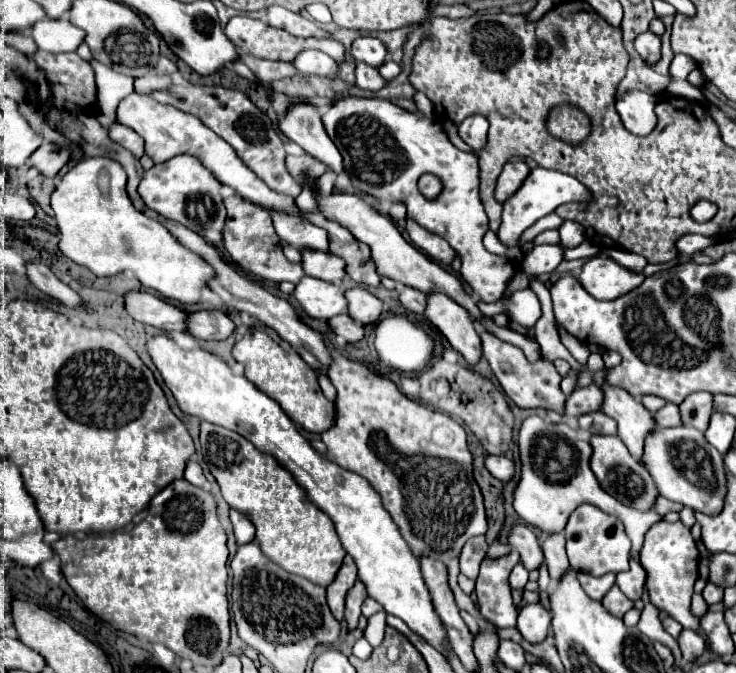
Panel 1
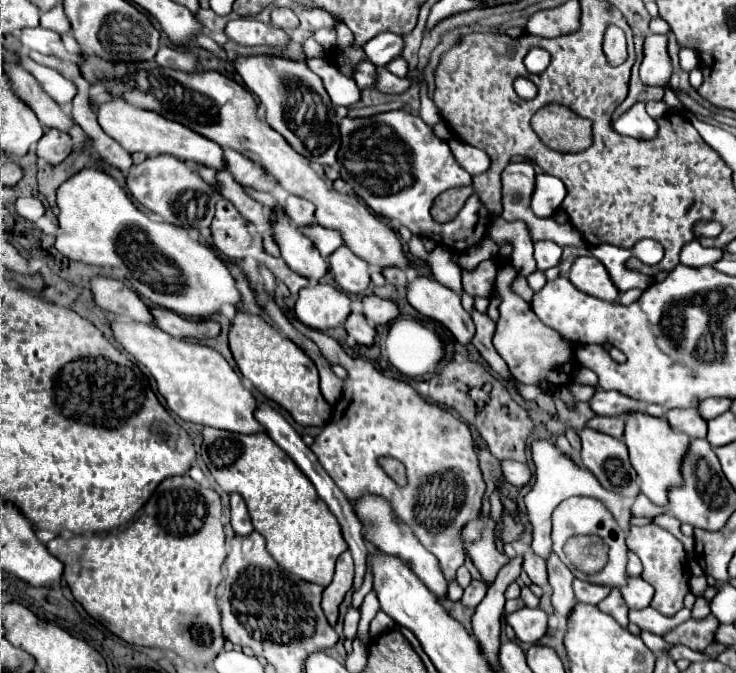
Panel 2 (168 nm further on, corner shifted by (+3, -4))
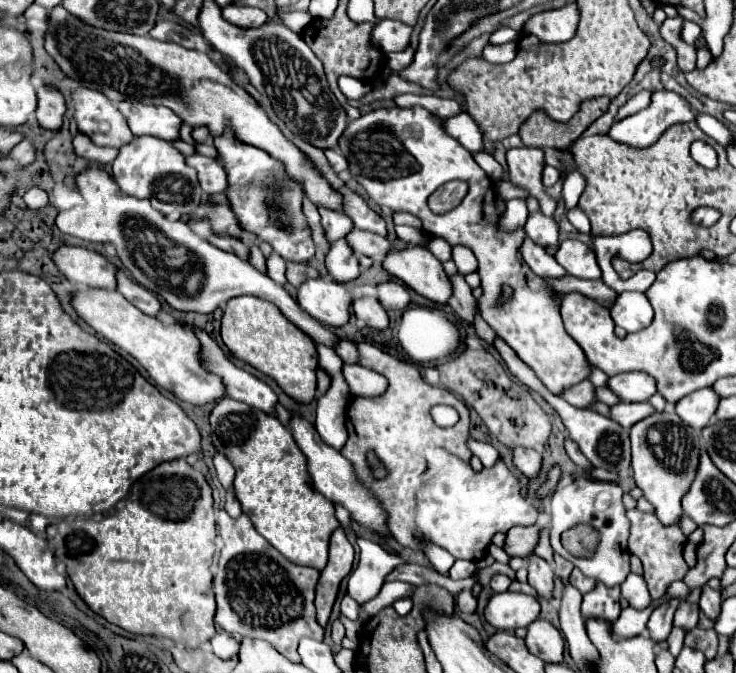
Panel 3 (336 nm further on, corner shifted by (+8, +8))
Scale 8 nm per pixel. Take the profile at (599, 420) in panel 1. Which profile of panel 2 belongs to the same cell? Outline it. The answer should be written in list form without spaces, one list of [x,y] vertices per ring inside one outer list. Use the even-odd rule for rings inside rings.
[[[595,416],[595,418],[587,420],[585,426],[591,428],[591,430],[609,434],[609,436],[613,436],[613,438],[623,438],[623,418],[621,418],[621,416],[611,416],[611,418]]]

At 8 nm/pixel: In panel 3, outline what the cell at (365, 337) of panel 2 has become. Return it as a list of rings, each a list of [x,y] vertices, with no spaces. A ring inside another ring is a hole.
[[[364,296],[364,298],[354,300],[354,314],[360,322],[364,322],[372,328],[378,328],[378,330],[384,330],[390,324],[388,314],[386,314],[384,306],[378,302],[378,298]]]

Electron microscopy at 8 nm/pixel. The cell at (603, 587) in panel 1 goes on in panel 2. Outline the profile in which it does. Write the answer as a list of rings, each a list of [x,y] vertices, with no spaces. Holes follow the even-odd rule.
[[[573,580],[573,590],[579,602],[585,604],[599,604],[605,596],[609,596],[611,588],[609,586],[597,586],[597,584],[589,584],[585,580]]]

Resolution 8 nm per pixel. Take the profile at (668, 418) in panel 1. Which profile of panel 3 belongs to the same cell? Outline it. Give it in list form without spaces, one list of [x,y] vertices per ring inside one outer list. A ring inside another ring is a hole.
[[[702,388],[686,398],[682,398],[676,404],[676,414],[692,428],[702,430],[716,414],[720,396],[714,392],[714,388]]]

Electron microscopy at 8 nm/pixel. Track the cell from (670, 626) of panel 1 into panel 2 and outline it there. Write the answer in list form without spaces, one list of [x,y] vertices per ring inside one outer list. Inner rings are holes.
[[[709,614],[703,620],[687,620],[679,624],[677,628],[669,630],[663,636],[663,640],[669,644],[689,646],[695,652],[703,652],[715,640],[717,626],[719,626],[719,620],[713,614]]]

